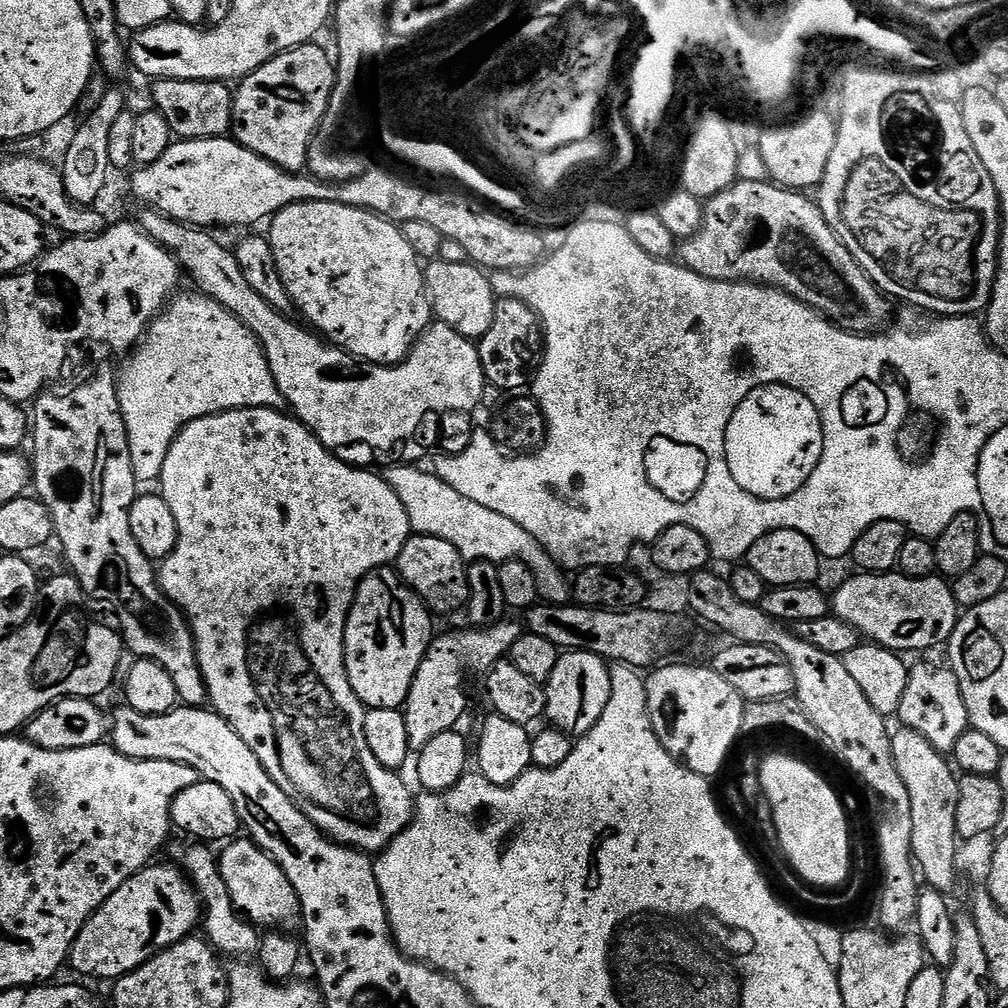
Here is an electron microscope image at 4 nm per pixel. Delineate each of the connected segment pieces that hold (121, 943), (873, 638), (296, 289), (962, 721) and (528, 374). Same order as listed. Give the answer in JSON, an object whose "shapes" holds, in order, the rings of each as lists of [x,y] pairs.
{"shapes":[[[[153,862],[134,874],[84,925],[72,943],[67,963],[80,976],[115,982],[120,977],[138,970],[159,952],[189,939],[202,920],[202,901],[192,881],[179,867]]],[[[899,571],[882,572],[879,574],[855,574],[840,589],[830,596],[831,611],[842,622],[856,629],[861,637],[873,644],[880,644],[891,652],[924,652],[927,648],[947,645],[952,631],[956,628],[958,605],[952,593],[952,584],[939,575],[905,576]]],[[[302,202],[291,204],[283,208],[277,216],[270,221],[272,229],[266,232],[269,242],[274,250],[274,262],[278,262],[278,274],[282,274],[282,282],[290,294],[290,298],[296,304],[297,313],[302,317],[321,337],[327,338],[337,348],[355,356],[357,360],[366,360],[369,364],[399,364],[420,339],[420,335],[433,323],[432,308],[428,305],[428,296],[424,292],[424,268],[422,262],[410,250],[406,238],[402,238],[399,227],[390,220],[384,220],[372,212],[367,212],[354,206],[342,206],[338,202]]],[[[912,664],[906,690],[902,694],[898,720],[901,725],[914,730],[934,746],[934,750],[951,754],[954,746],[958,746],[958,738],[968,732],[968,711],[962,698],[962,690],[958,686],[958,678],[951,667],[939,668],[936,664]]],[[[505,296],[497,299],[494,322],[490,322],[490,330],[480,337],[478,347],[485,381],[491,387],[493,384],[504,392],[512,392],[508,394],[519,393],[535,380],[540,363],[544,361],[542,321],[536,311],[519,298]]]]}

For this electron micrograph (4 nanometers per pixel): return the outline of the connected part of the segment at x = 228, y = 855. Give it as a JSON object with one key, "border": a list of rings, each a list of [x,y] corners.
{"border":[[[240,839],[225,843],[221,847],[224,849],[218,852],[222,882],[226,882],[237,912],[256,926],[280,926],[276,924],[288,924],[292,919],[297,919],[300,916],[300,900],[282,866],[278,866],[278,862],[274,862],[274,858],[263,852],[252,839]]]}

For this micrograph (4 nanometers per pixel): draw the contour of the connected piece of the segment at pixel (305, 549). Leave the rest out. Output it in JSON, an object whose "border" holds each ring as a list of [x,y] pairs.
{"border":[[[235,408],[198,418],[187,424],[174,438],[166,454],[166,462],[162,462],[158,492],[163,496],[166,506],[174,510],[174,522],[178,522],[178,542],[172,553],[159,565],[160,589],[188,617],[188,627],[196,637],[196,660],[200,663],[206,696],[210,704],[212,700],[211,707],[215,712],[239,734],[250,750],[254,750],[254,754],[258,754],[258,762],[262,762],[270,778],[287,796],[312,803],[304,808],[304,813],[325,836],[331,836],[338,844],[358,848],[365,854],[379,854],[412,821],[414,792],[404,785],[400,774],[382,766],[382,762],[374,758],[370,746],[366,746],[366,709],[358,694],[354,694],[346,674],[344,635],[356,588],[374,569],[395,565],[396,559],[402,554],[402,546],[406,546],[413,531],[406,506],[402,506],[398,494],[390,490],[383,475],[375,476],[372,472],[351,468],[346,461],[336,457],[339,455],[325,448],[295,415],[284,414],[279,408]]]}

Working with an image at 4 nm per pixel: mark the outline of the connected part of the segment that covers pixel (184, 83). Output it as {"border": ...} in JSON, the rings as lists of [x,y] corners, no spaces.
{"border":[[[157,80],[151,85],[155,111],[161,112],[170,122],[173,137],[182,140],[213,140],[216,136],[227,137],[232,127],[233,89],[219,80]]]}

